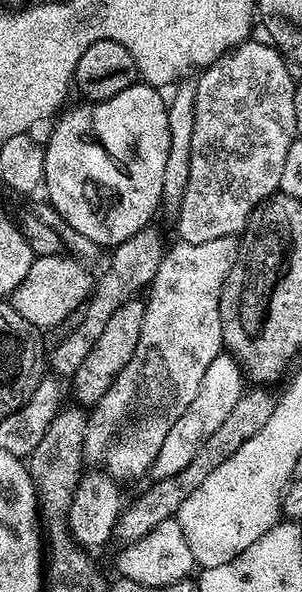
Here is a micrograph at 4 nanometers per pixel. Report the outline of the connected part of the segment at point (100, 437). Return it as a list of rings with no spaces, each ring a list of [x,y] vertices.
[[[226,236],[213,242],[197,244],[175,242],[175,245],[171,244],[166,249],[145,296],[145,322],[141,322],[141,338],[137,338],[137,350],[133,358],[129,358],[129,366],[117,374],[113,386],[105,390],[105,398],[101,398],[101,402],[90,409],[87,417],[83,447],[86,463],[98,465],[112,480],[135,480],[152,471],[152,464],[164,445],[166,434],[196,397],[201,378],[204,377],[205,370],[209,369],[209,364],[224,351],[219,303],[225,278],[234,264],[236,247],[236,241]]]

